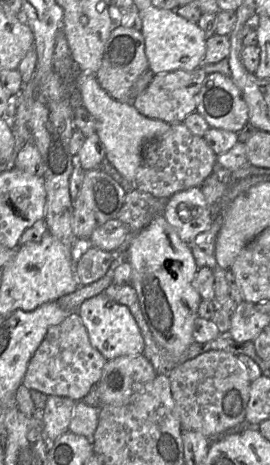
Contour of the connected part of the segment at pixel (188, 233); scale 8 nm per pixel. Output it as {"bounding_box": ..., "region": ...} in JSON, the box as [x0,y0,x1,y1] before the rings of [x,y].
{"bounding_box":[164,188,212,243],"region":[[[190,188],[170,197],[164,209],[166,221],[185,243],[191,243],[198,235],[212,226],[212,212],[201,188]]]}

